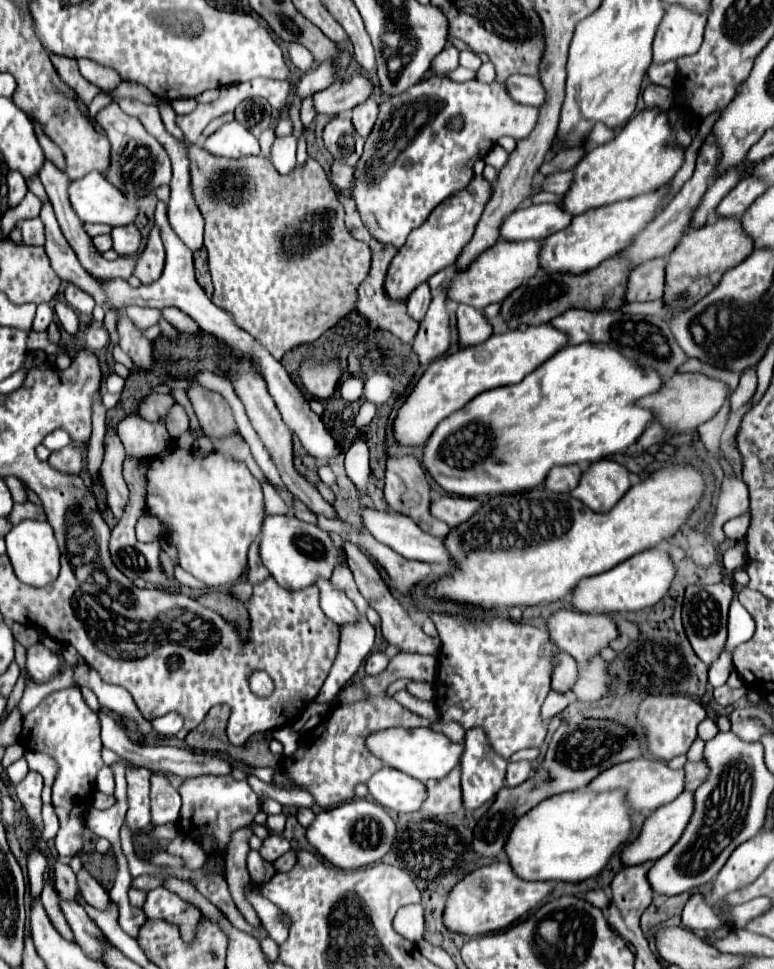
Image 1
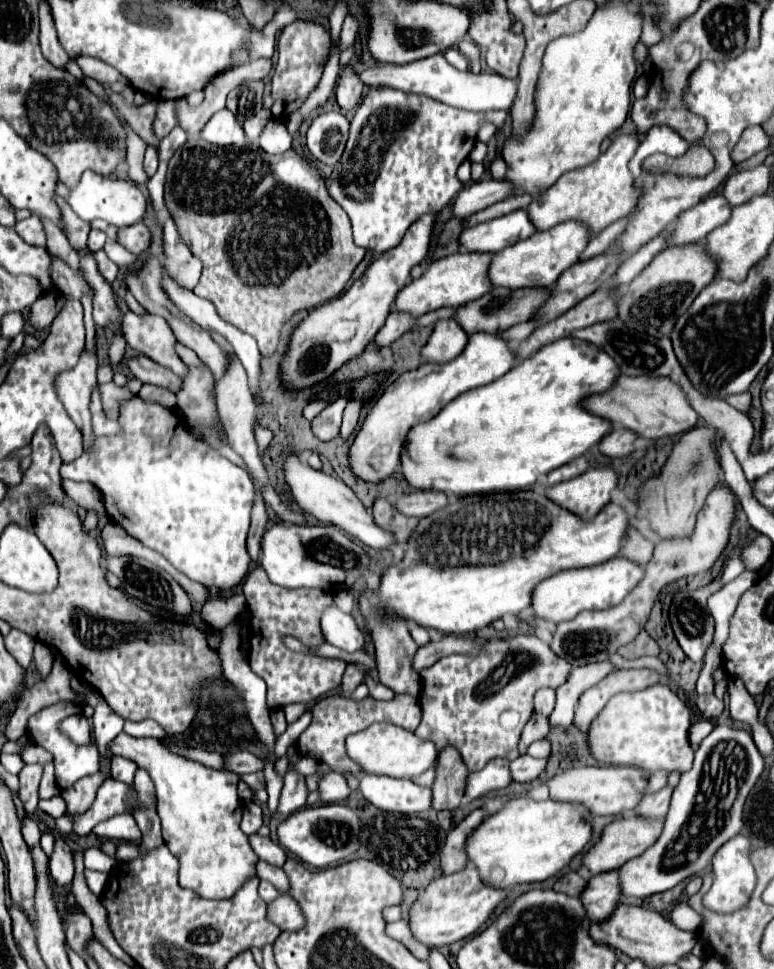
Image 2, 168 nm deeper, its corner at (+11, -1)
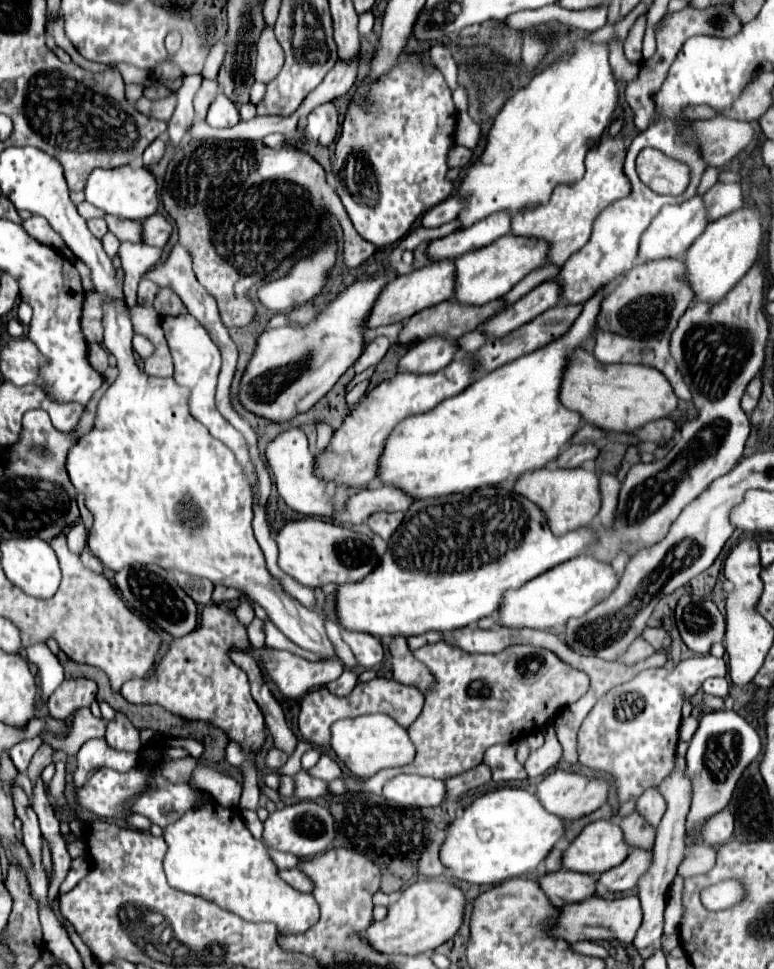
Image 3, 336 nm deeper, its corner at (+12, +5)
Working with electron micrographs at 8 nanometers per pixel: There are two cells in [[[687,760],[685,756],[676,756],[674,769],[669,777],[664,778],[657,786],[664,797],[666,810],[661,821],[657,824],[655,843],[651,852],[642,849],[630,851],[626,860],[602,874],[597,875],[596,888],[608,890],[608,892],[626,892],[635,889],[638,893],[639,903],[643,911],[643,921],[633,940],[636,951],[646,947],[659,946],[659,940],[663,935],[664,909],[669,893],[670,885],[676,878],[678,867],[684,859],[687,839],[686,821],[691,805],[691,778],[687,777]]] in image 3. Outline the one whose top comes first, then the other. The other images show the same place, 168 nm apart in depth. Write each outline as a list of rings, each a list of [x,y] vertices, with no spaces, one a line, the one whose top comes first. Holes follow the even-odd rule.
[[[676,756],[674,769],[670,772],[669,777],[664,778],[657,786],[662,797],[664,797],[666,810],[661,821],[657,824],[655,832],[655,843],[651,853],[653,854],[650,861],[649,870],[642,875],[639,881],[636,893],[638,893],[639,903],[643,911],[643,921],[640,929],[633,940],[633,946],[636,951],[646,949],[646,947],[659,946],[659,940],[663,935],[664,926],[664,909],[669,893],[670,885],[676,878],[678,867],[684,859],[687,839],[686,821],[691,805],[691,778],[687,777],[687,760],[685,756]]]
[[[642,849],[630,851],[626,860],[602,874],[597,875],[596,888],[608,892],[626,892],[637,889],[642,875],[649,870],[653,854]]]

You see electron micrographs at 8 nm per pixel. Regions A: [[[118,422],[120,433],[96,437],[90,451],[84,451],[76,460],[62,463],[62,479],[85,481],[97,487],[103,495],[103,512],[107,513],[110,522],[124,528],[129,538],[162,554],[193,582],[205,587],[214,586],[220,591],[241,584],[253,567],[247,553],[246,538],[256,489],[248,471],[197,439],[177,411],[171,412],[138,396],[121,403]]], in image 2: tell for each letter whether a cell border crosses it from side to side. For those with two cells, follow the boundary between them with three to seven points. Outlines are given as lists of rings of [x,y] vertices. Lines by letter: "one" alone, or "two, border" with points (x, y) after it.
A: one

